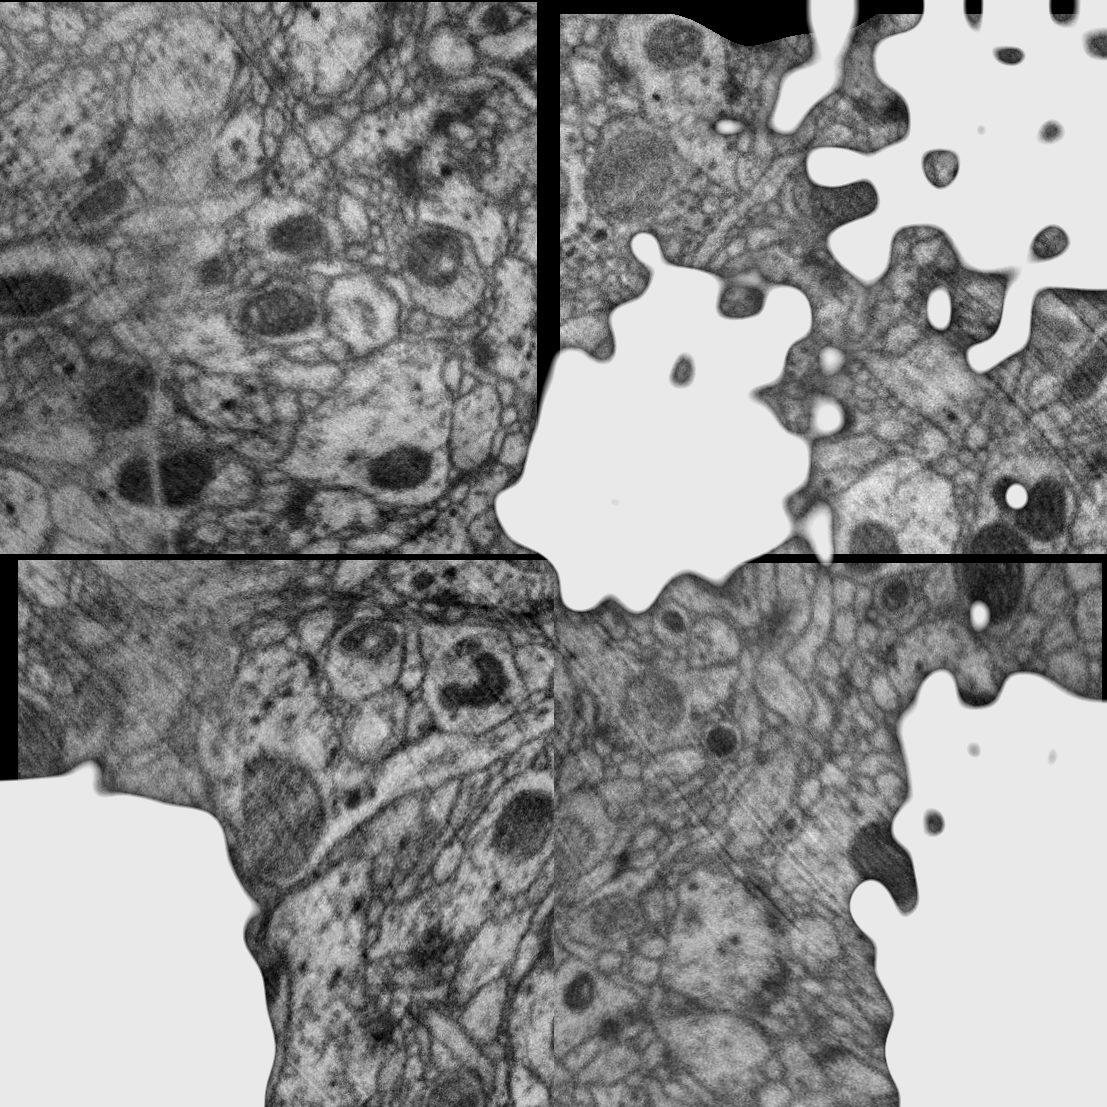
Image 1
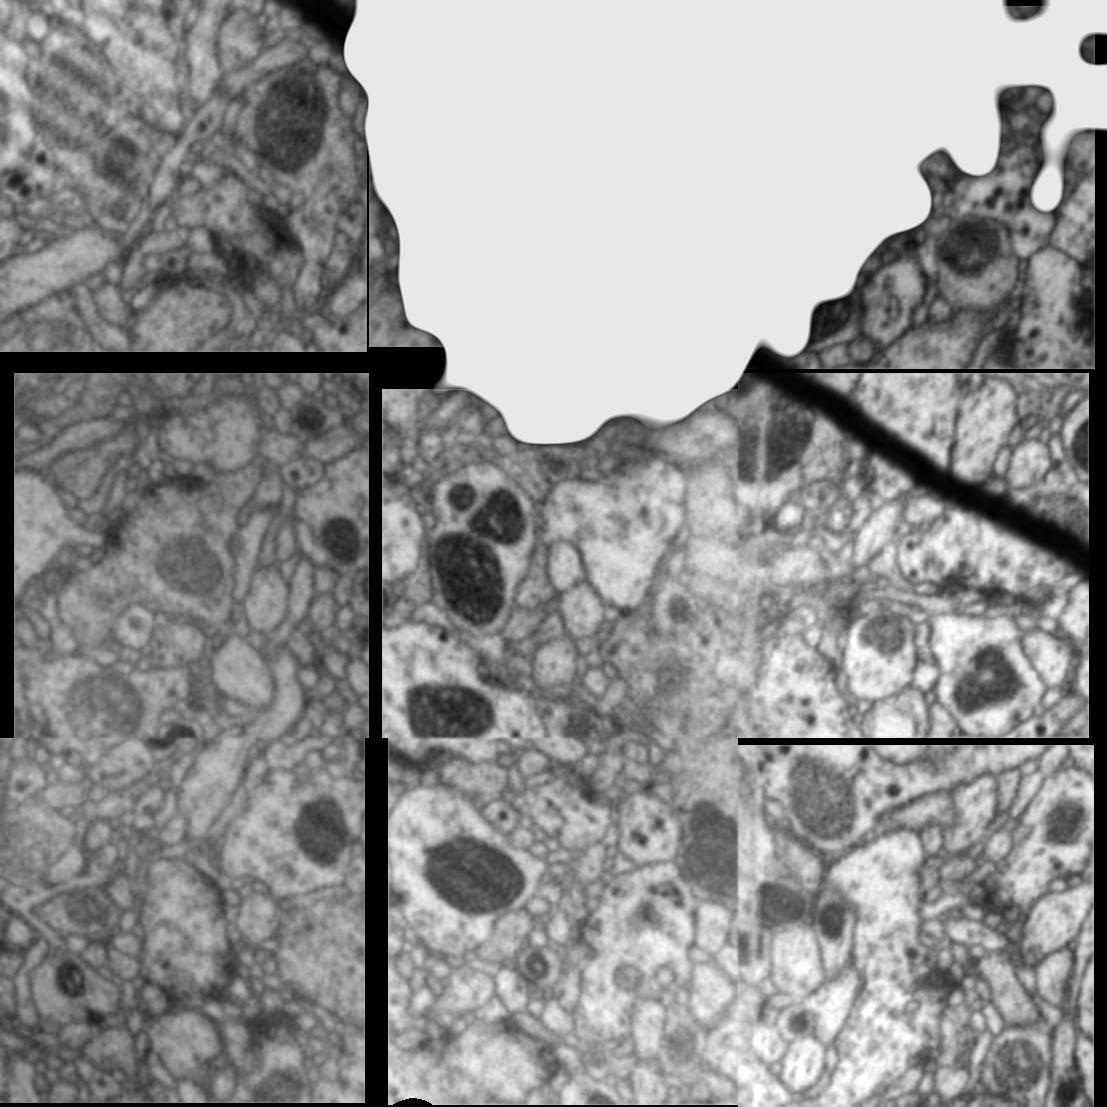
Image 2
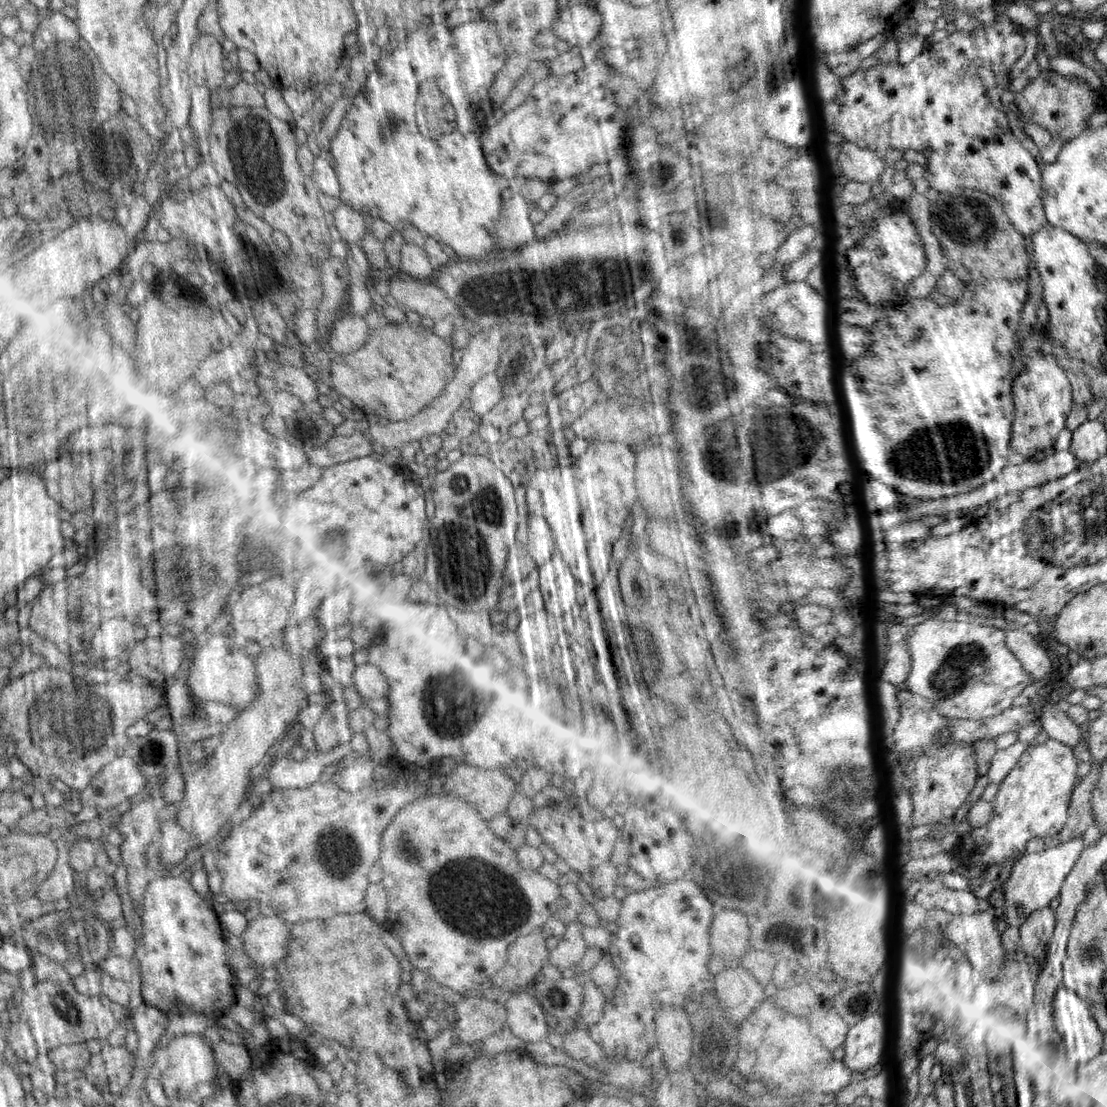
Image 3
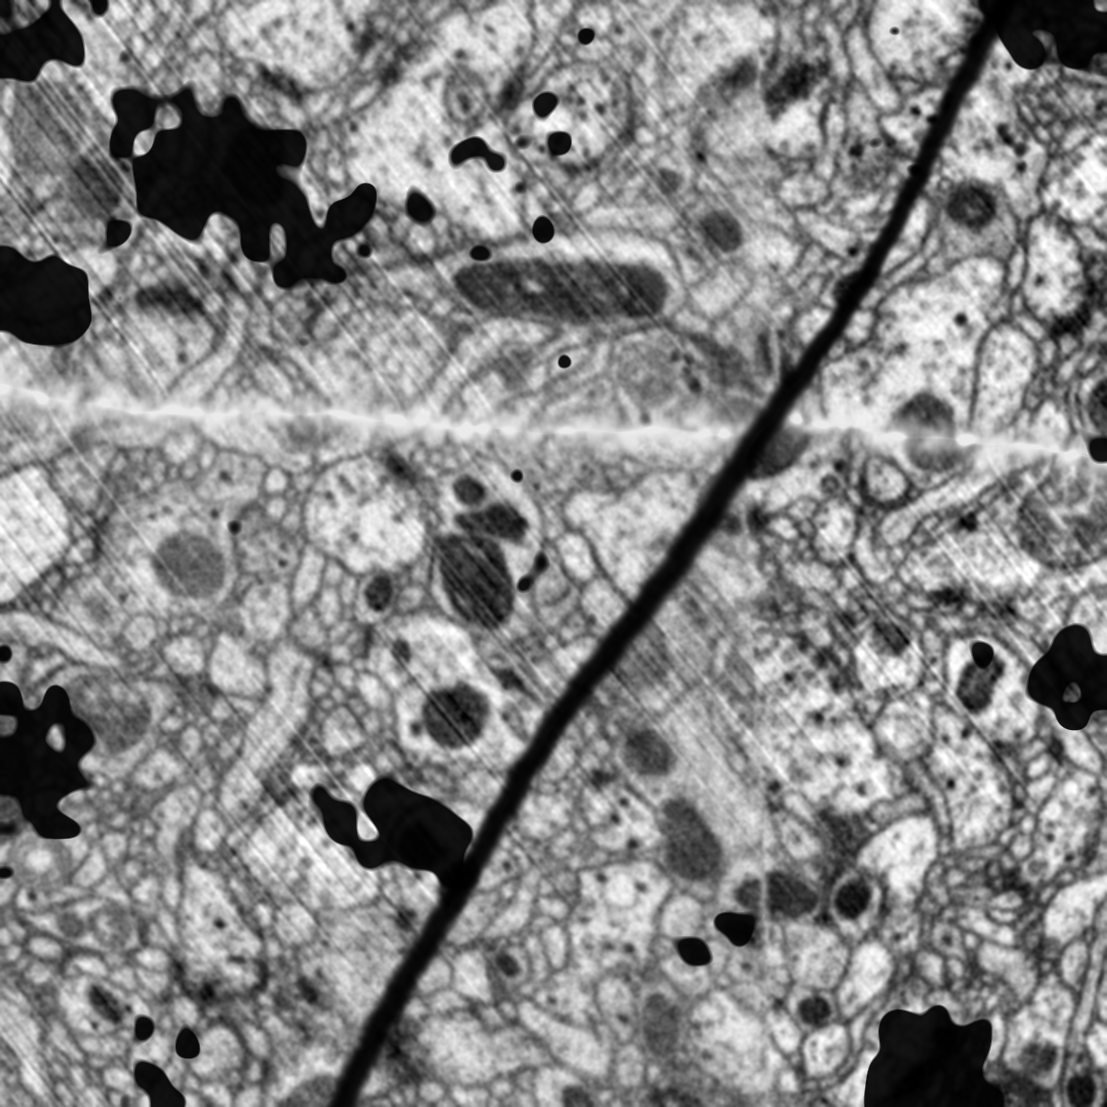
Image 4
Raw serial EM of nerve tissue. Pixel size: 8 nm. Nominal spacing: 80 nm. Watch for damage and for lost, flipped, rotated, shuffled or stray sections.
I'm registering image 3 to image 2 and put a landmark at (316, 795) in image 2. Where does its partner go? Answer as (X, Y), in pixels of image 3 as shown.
(331, 814)

